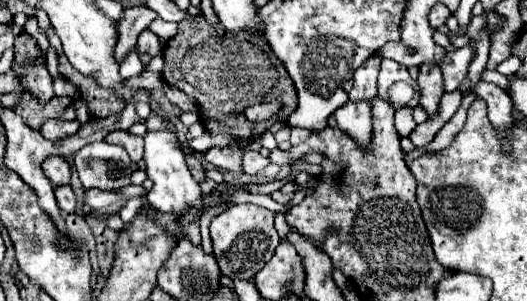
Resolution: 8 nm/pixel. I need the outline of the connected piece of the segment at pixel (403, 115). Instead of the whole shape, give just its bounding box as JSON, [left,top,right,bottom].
[396,107,416,136]

